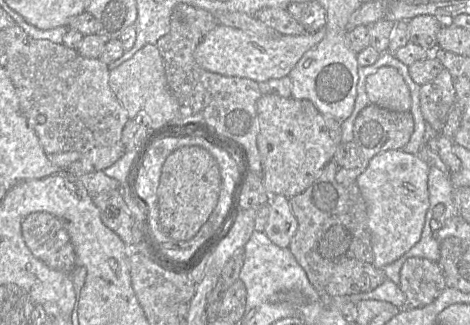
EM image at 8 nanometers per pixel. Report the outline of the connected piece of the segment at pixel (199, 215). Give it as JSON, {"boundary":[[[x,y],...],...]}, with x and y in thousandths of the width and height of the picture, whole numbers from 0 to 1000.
{"boundary":[[[419,446],[387,449],[351,492],[336,572],[336,686],[345,717],[372,742],[409,735],[447,668],[462,631],[470,588],[470,535],[457,483],[436,455]]]}

